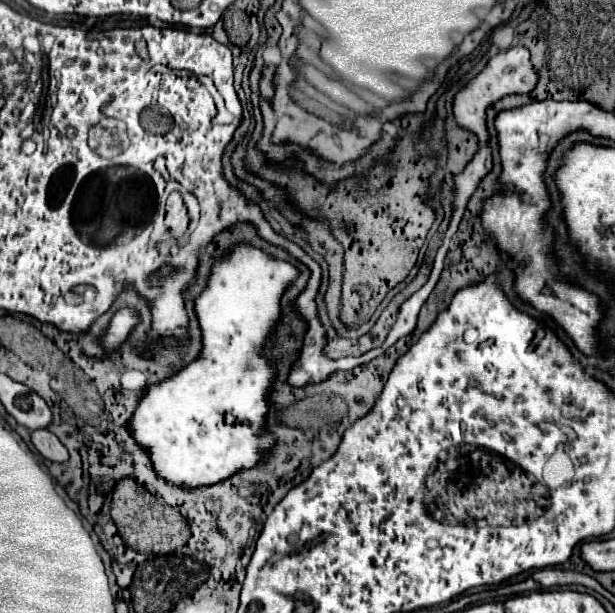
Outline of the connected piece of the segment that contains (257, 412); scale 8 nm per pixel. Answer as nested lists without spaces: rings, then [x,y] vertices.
[[[236,246],[226,260],[214,264],[214,274],[210,278],[204,296],[196,300],[196,312],[202,328],[202,356],[200,360],[182,368],[176,376],[148,386],[132,416],[132,434],[138,444],[144,444],[152,454],[156,472],[172,484],[184,486],[204,486],[216,484],[236,470],[256,466],[262,460],[262,452],[272,448],[272,438],[262,430],[264,414],[268,410],[268,386],[272,380],[272,366],[266,358],[258,354],[266,336],[278,322],[280,306],[278,300],[284,288],[296,278],[296,268],[288,262],[276,262],[264,252],[250,246]]]

